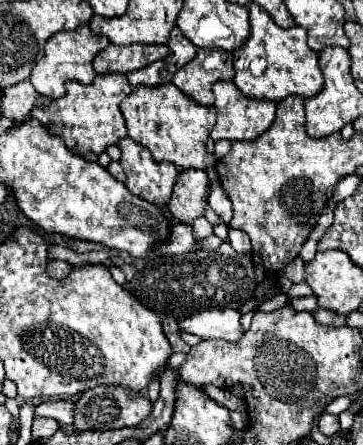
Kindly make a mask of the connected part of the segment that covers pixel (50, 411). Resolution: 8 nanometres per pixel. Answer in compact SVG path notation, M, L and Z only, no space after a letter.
M48 400L48 402L40 402L34 408L34 418L54 418L64 428L70 428L72 426L72 408L74 408L72 400Z

